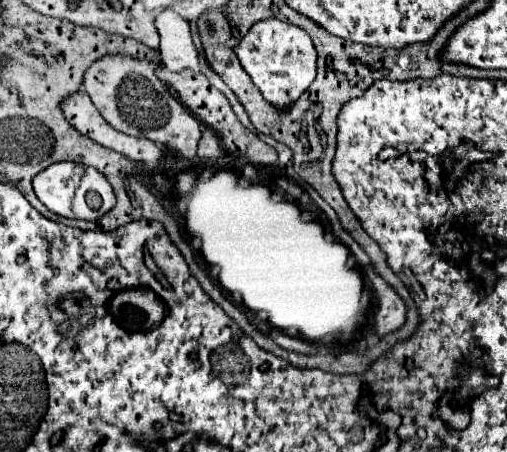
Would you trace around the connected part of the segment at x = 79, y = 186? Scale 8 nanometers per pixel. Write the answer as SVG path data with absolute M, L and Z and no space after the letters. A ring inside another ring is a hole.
M74 162L52 164L34 176L32 186L38 200L50 212L70 220L98 220L116 204L116 196L110 182L104 178L104 174L86 164L74 164Z

